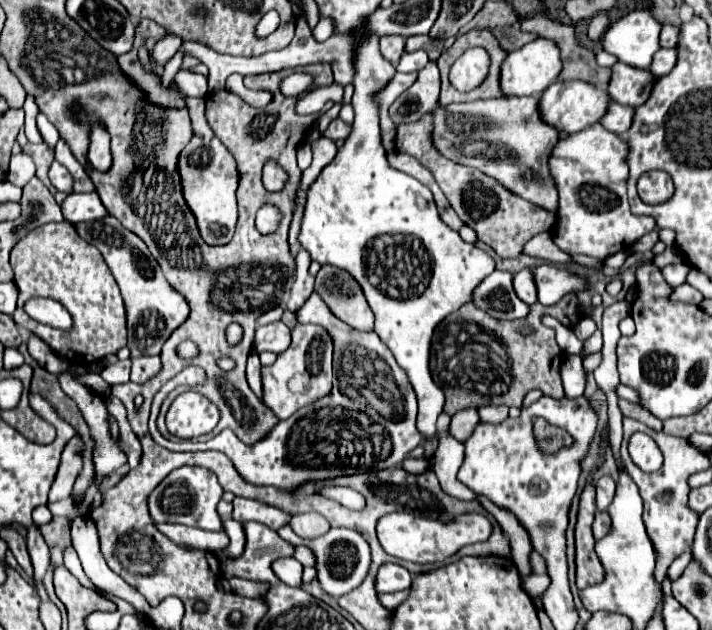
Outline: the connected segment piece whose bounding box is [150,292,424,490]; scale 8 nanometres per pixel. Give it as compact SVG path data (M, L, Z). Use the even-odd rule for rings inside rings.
M312 292L310 298L304 302L304 306L300 310L296 310L296 320L300 324L320 324L332 338L334 342L334 374L340 376L336 380L338 388L334 388L326 398L300 408L298 412L294 412L288 420L282 420L270 434L268 438L248 446L242 446L242 442L232 434L232 430L222 430L220 434L216 434L214 438L206 442L191 440L190 442L170 442L166 440L158 428L156 428L156 418L158 418L158 408L162 406L164 398L168 396L168 392L172 392L176 386L200 386L206 382L206 372L198 366L186 366L174 380L166 382L160 392L154 396L152 402L152 414L150 414L150 434L154 438L156 444L168 448L168 450L188 450L188 452L196 452L196 450L220 450L224 452L232 462L234 468L238 470L238 474L248 482L248 484L256 484L256 486L278 486L284 490L292 490L296 486L300 486L306 480L322 480L322 478L336 478L338 474L358 474L358 472L366 472L366 470L384 470L384 468L394 468L398 466L408 452L412 452L416 446L420 446L424 442L424 436L418 432L416 428L416 414L418 414L418 402L416 402L416 392L406 376L406 372L396 364L392 352L388 350L388 346L378 338L378 334L372 332L358 332L352 326L348 326L346 322L342 322L340 318L336 318L330 308L326 306L326 302L320 298L318 292ZM390 436L390 450L384 450L382 444L386 442L386 438Z

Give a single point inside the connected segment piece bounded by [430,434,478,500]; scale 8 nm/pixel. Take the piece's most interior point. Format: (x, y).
(450, 454)

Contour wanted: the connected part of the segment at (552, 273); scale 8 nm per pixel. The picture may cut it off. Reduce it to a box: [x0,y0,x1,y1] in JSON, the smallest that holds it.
[534,264,590,306]

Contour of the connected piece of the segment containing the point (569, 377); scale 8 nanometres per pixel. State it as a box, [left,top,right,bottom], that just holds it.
[560,354,586,398]

